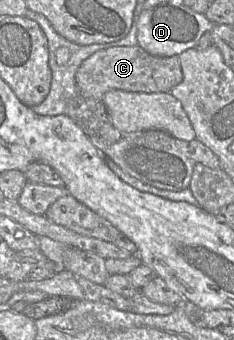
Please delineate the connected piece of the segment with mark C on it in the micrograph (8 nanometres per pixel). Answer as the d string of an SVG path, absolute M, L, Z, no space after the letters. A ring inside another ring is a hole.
M139 45L98 50L81 63L75 75L78 94L95 100L102 100L103 95L113 89L145 93L170 92L182 79L182 69L177 55L151 55Z

